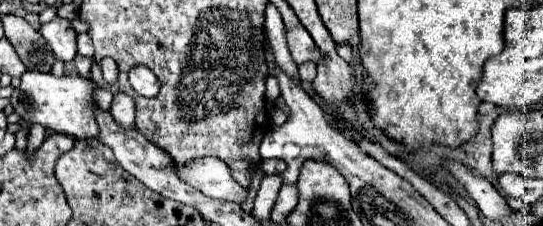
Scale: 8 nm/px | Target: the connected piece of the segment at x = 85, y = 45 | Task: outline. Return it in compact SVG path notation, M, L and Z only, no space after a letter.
M87 34L77 36L77 54L79 56L93 56L93 42Z

